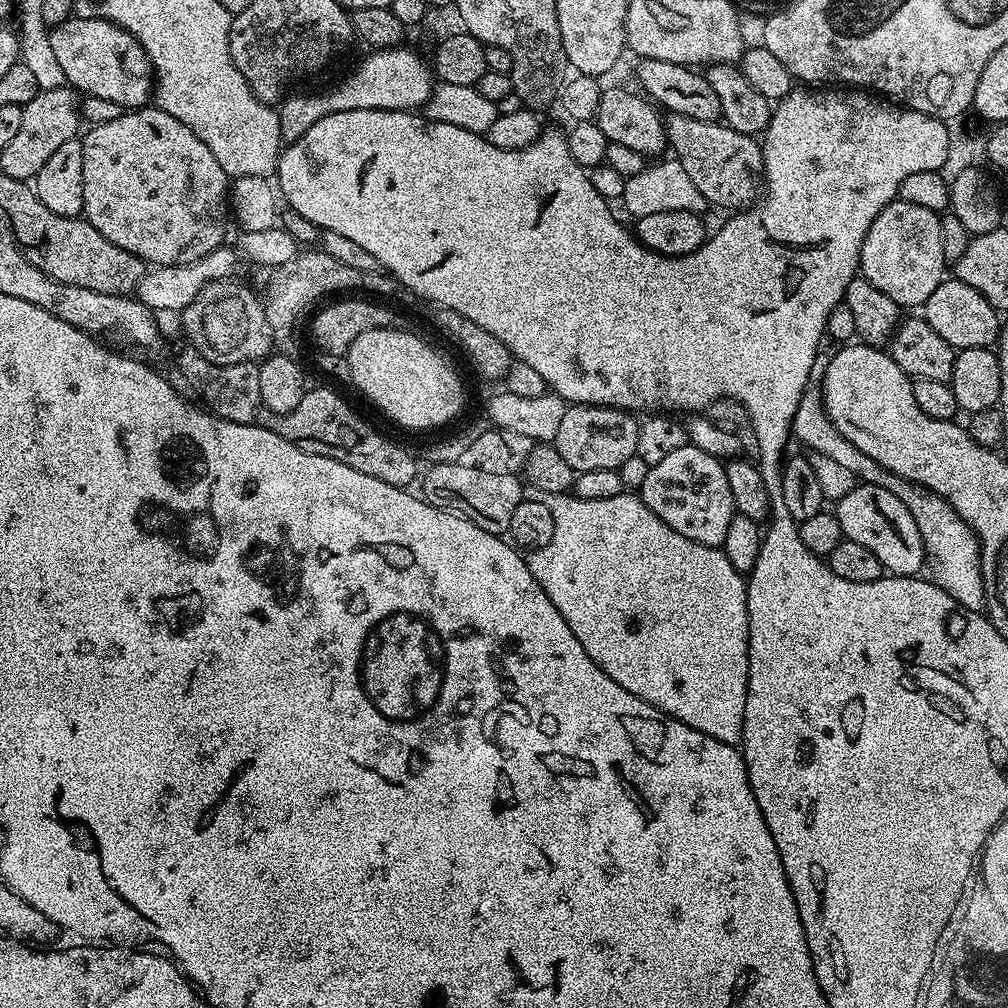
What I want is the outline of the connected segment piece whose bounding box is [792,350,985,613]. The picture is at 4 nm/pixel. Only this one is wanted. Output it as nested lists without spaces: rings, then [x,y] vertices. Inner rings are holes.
[[[821,350],[816,353],[814,366],[808,375],[808,387],[804,389],[802,398],[798,402],[798,410],[792,419],[792,436],[800,439],[812,452],[820,456],[812,456],[811,463],[814,474],[818,478],[818,486],[822,490],[825,501],[835,502],[850,494],[858,481],[882,486],[882,490],[890,490],[910,510],[910,518],[918,522],[918,534],[922,534],[924,551],[926,553],[926,568],[930,573],[932,583],[937,584],[950,598],[954,598],[962,606],[966,606],[971,612],[983,613],[984,607],[984,583],[980,573],[980,544],[976,541],[976,535],[972,528],[951,506],[940,496],[935,496],[928,488],[921,484],[912,484],[909,480],[902,479],[898,474],[878,466],[874,458],[866,458],[854,442],[842,438],[830,422],[830,418],[824,412],[821,385],[824,383],[824,375],[828,369],[829,353]]]

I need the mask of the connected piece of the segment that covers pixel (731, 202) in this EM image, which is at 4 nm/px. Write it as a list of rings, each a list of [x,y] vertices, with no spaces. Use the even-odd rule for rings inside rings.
[[[671,114],[666,120],[666,144],[669,149],[676,151],[673,152],[675,159],[680,160],[683,169],[709,205],[717,204],[720,208],[728,208],[727,210],[743,210],[761,195],[764,184],[764,150],[755,135],[742,134],[723,122],[702,122],[686,118],[682,114]]]

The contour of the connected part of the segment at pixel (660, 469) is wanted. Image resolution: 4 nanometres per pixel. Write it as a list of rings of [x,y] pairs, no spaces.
[[[689,443],[649,467],[638,495],[654,514],[658,514],[658,518],[662,518],[662,522],[666,522],[666,526],[670,526],[670,530],[678,530],[682,538],[690,538],[708,548],[723,545],[726,530],[733,516],[737,515],[724,464]]]

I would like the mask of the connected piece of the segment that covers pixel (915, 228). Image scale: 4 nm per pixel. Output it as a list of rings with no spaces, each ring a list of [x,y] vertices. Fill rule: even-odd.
[[[897,198],[874,218],[862,242],[858,272],[863,279],[878,286],[882,294],[894,298],[896,304],[923,306],[926,298],[946,279],[944,267],[940,216],[926,210],[926,206],[914,206],[914,202]]]

